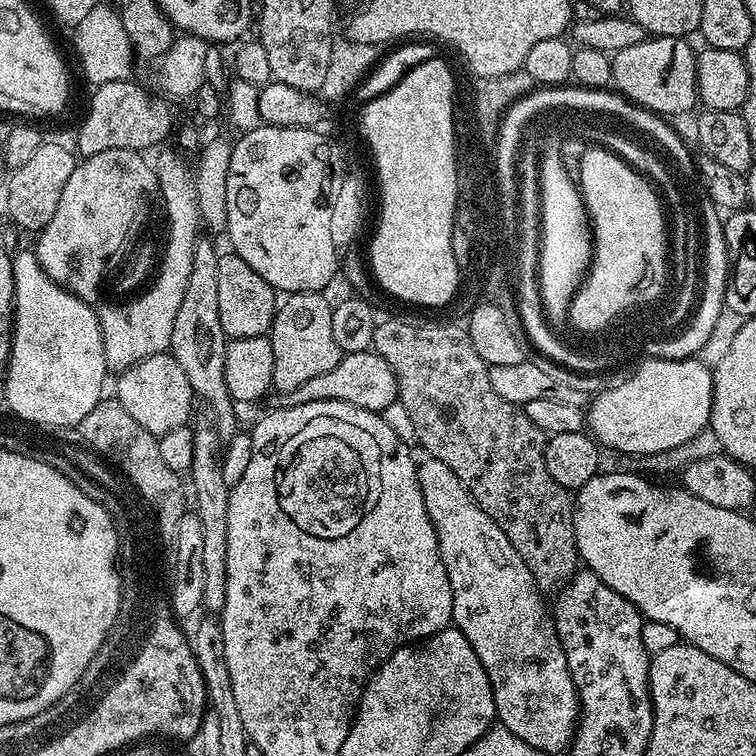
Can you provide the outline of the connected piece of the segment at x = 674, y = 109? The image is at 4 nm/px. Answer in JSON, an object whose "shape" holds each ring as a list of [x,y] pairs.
{"shape":[[[653,36],[638,42],[638,46],[626,46],[626,50],[612,56],[612,84],[615,91],[633,104],[640,105],[664,118],[680,116],[692,107],[697,107],[696,94],[696,53],[687,39],[678,36]]]}

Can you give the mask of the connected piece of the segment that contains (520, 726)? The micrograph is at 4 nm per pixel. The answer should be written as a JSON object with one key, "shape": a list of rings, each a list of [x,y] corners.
{"shape":[[[421,459],[418,482],[422,502],[426,502],[426,514],[430,514],[430,522],[436,531],[438,550],[450,578],[450,590],[454,594],[452,624],[468,639],[470,646],[474,646],[474,654],[478,654],[478,662],[482,662],[486,678],[490,678],[499,723],[522,738],[522,742],[546,754],[567,753],[581,714],[580,693],[576,691],[572,671],[566,662],[564,643],[556,633],[556,621],[550,615],[549,605],[540,601],[542,593],[530,566],[522,562],[522,554],[510,546],[510,538],[506,538],[499,526],[476,504],[458,474],[454,474],[446,462]]]}

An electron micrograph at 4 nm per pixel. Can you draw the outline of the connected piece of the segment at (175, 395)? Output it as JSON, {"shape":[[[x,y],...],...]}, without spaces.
{"shape":[[[168,352],[154,354],[133,368],[123,369],[117,376],[120,377],[116,380],[114,398],[126,410],[126,414],[130,414],[130,418],[134,418],[134,422],[138,422],[138,426],[142,426],[150,435],[159,438],[189,423],[188,415],[194,403],[192,388],[185,371]]]}

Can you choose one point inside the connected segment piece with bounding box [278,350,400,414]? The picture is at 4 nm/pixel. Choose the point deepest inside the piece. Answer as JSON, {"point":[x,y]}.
{"point":[364,379]}

